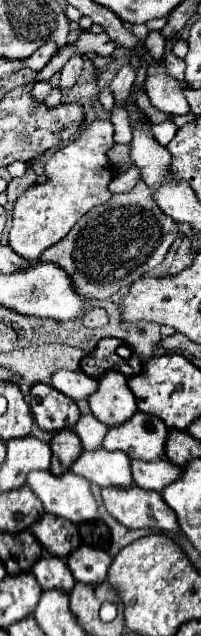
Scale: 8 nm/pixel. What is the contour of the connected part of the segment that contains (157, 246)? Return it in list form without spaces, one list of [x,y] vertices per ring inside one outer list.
[[[139,180],[133,190],[113,194],[105,204],[91,208],[61,242],[41,254],[41,260],[61,264],[87,298],[111,298],[123,286],[155,270],[177,234],[175,222],[155,206],[151,190]]]

